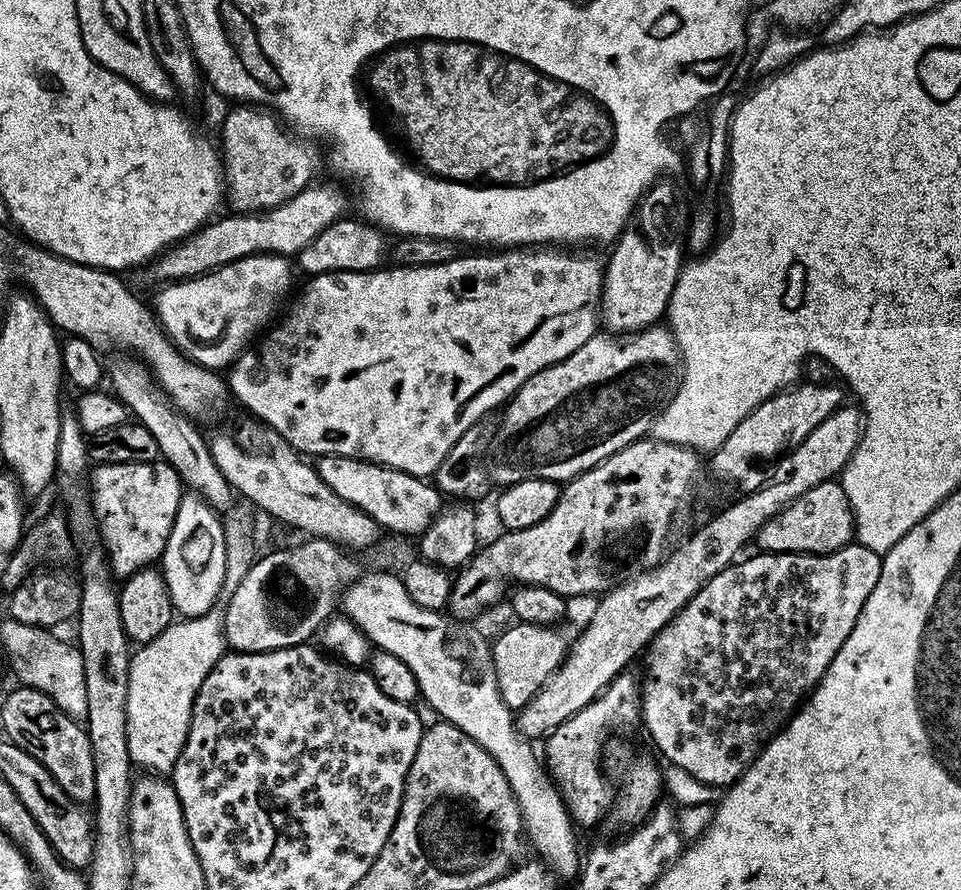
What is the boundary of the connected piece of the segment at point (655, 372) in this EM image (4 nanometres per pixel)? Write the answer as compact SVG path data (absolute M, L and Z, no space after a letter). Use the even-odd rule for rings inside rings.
M651 326L641 329L640 331L625 331L623 334L613 334L611 331L600 330L570 354L563 364L557 364L555 368L545 368L543 372L534 374L534 378L527 380L511 401L503 405L502 413L504 417L500 420L500 425L492 432L492 437L488 440L488 445L484 448L484 456L488 459L486 463L487 471L490 473L493 481L501 480L501 485L511 486L519 480L535 478L537 480L551 480L553 482L567 482L573 480L575 476L581 476L583 472L589 472L591 468L601 464L606 458L610 458L618 450L630 446L635 440L647 437L651 433L652 426L660 413L668 403L671 402L676 393L678 385L678 365L682 360L682 353L676 347L675 339L667 327ZM608 364L616 364L616 373L613 374L608 369Z

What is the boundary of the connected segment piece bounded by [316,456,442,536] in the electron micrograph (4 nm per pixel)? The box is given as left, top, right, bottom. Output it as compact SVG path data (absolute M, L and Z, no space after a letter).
M324 456L317 459L316 469L339 497L371 517L381 529L418 536L430 524L434 510L441 507L442 494L433 483L386 465L361 461L356 457Z

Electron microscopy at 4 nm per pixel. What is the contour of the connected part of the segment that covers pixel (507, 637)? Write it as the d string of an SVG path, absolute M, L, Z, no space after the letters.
M516 622L513 628L505 627L500 632L504 640L497 635L495 641L500 643L500 648L491 645L491 660L500 660L500 669L494 672L496 677L496 687L500 689L500 696L505 702L505 706L511 710L521 710L531 698L546 682L549 675L560 667L569 653L570 640L563 636L556 629L556 626L545 626L542 624L528 624Z

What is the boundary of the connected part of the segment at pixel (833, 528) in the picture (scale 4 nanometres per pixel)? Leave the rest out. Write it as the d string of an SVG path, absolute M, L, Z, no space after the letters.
M835 479L814 486L809 492L802 494L783 512L777 513L771 520L761 526L758 533L760 548L765 552L795 552L826 556L853 543L854 525L852 508L844 493L844 487Z

